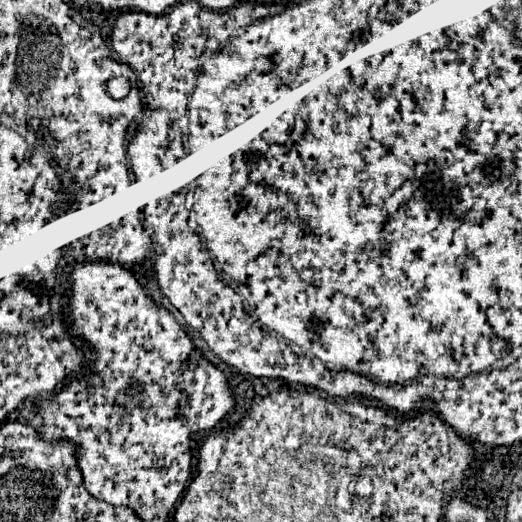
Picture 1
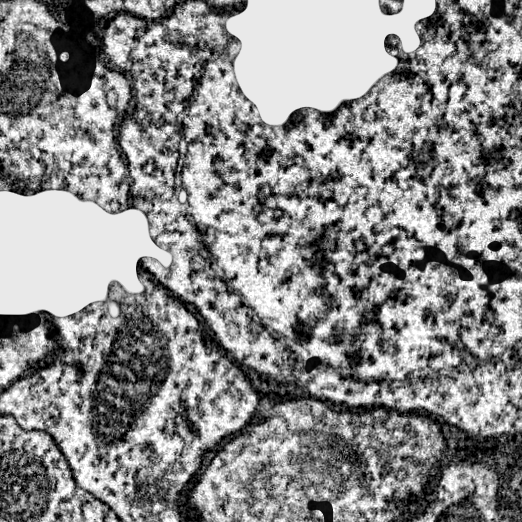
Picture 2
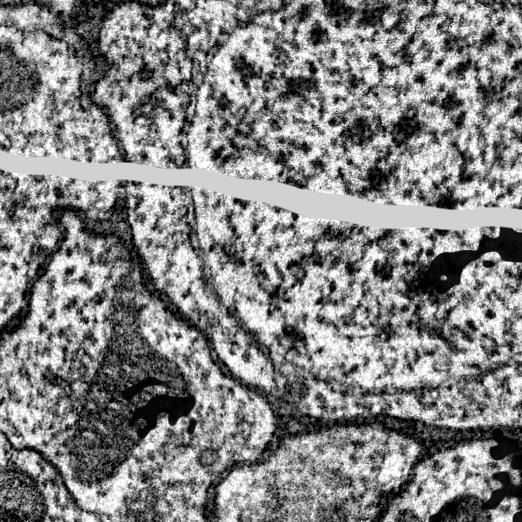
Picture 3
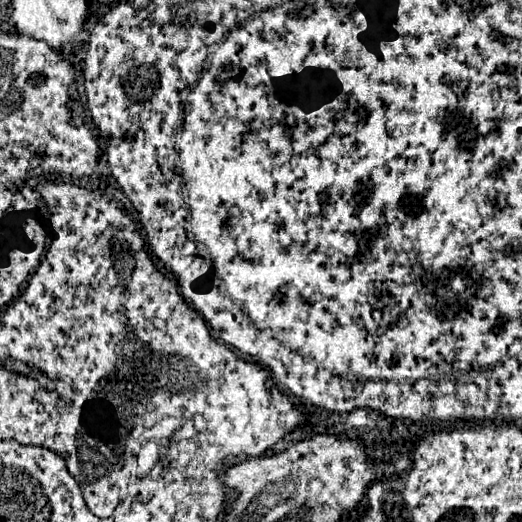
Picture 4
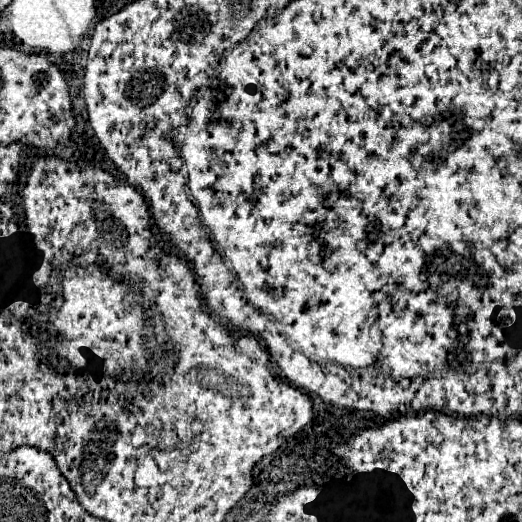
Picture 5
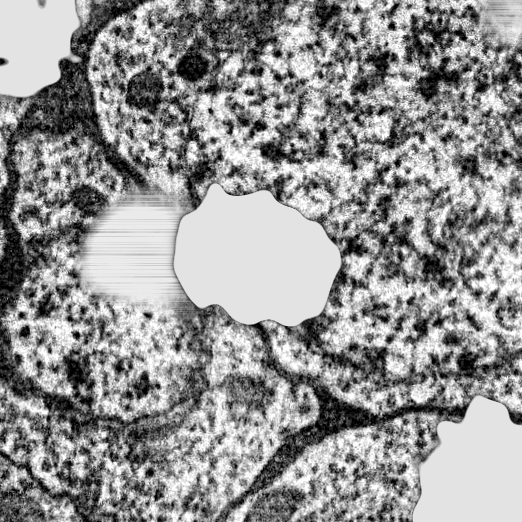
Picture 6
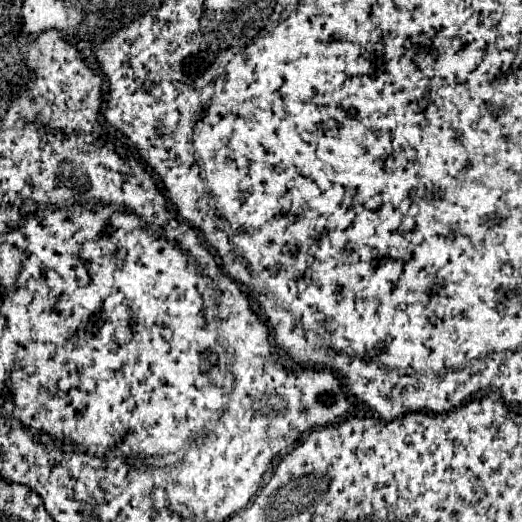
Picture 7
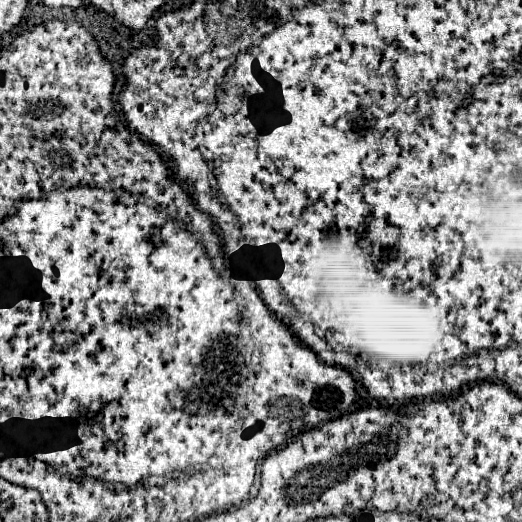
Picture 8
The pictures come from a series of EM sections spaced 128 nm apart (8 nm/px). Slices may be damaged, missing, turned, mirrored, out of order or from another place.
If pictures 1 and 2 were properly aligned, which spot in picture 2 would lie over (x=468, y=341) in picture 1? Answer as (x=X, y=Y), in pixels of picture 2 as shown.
(x=465, y=327)

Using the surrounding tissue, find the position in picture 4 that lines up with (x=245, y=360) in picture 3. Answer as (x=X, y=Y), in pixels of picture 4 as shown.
(x=246, y=344)

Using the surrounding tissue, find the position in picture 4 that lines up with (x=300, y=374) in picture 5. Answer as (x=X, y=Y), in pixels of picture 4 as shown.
(x=300, y=378)

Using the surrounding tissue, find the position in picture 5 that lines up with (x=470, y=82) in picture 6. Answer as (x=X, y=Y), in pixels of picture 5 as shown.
(x=469, y=82)

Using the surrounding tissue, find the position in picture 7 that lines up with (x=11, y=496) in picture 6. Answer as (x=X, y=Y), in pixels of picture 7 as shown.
(x=9, y=498)

